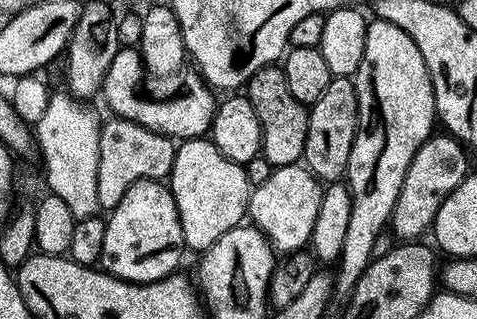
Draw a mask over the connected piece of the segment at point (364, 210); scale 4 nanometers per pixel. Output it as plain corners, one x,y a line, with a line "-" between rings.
379,17
369,22
364,63
366,71
368,67
369,73
372,74
372,95
376,98
376,111
380,114
380,132
377,133
373,143
357,142
348,158
346,186
352,196
352,212
350,221
346,225
346,237
340,250
338,266
335,268
336,275
333,274
332,277
332,295
334,299
336,297
340,301
347,300
352,293
352,286
372,262
374,252
377,250
376,238
379,237
380,230
391,220
393,207
403,187
412,158
420,147
431,140
428,138
432,135
432,126
437,126
438,123
434,89
430,81
430,73
426,69
426,61
422,61
422,53
418,53
418,45
414,45
412,38
402,29
398,29
398,25

